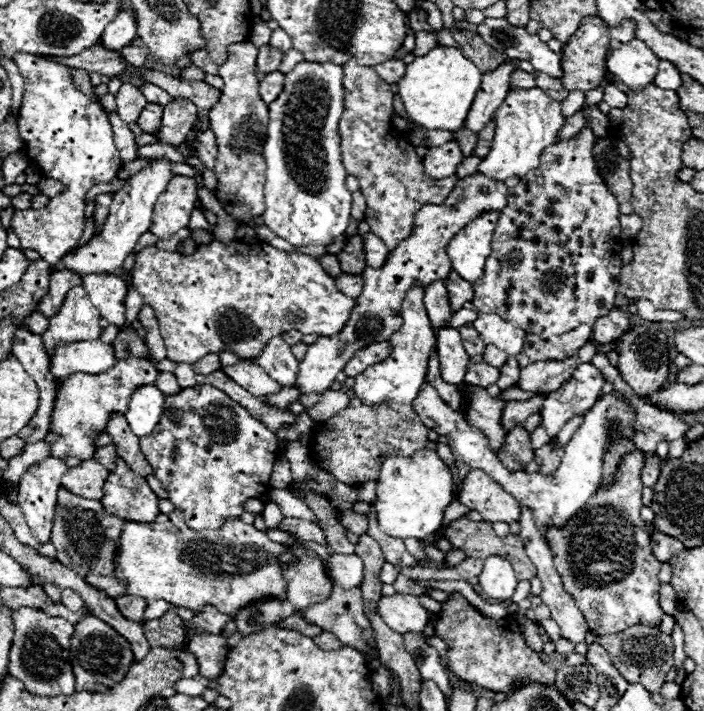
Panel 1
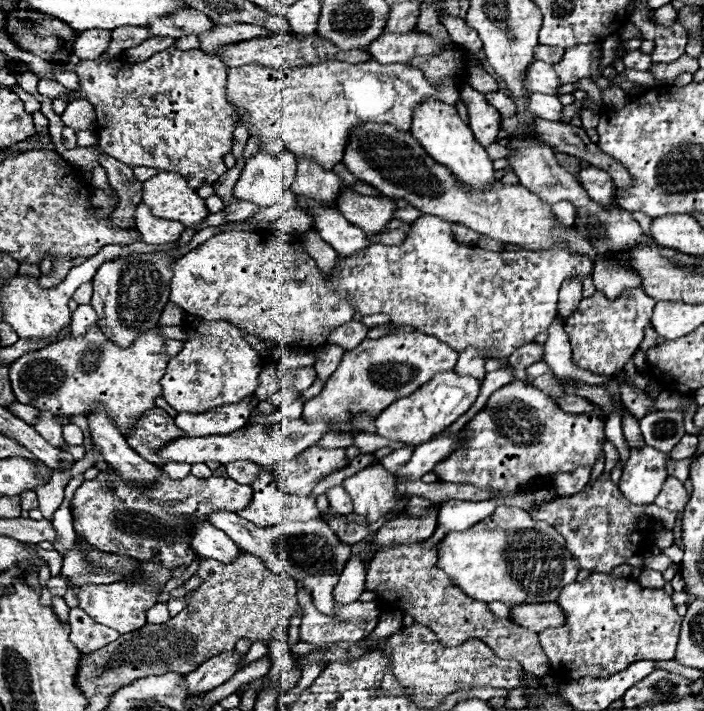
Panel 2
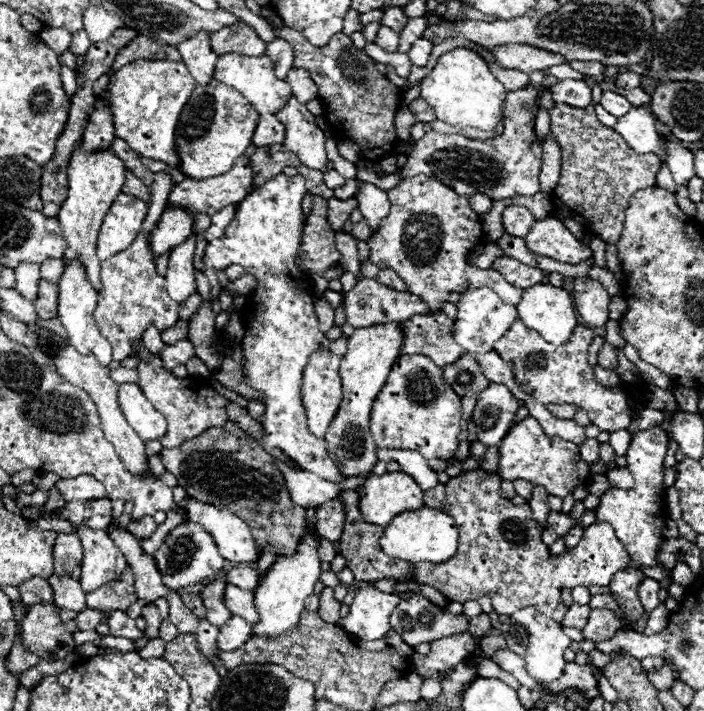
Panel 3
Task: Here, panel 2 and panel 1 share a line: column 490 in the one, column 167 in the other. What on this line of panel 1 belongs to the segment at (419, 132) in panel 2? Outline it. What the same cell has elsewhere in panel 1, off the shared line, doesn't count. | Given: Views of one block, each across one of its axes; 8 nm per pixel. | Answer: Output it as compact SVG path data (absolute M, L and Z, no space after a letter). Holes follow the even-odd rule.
M158 158L152 166L136 172L130 176L130 180L126 182L124 188L120 188L110 204L110 214L102 226L102 230L98 234L94 234L84 246L78 246L78 250L68 252L60 262L52 264L52 272L58 270L72 270L78 276L86 276L86 274L102 274L102 272L114 272L118 268L122 268L122 262L126 260L126 256L130 252L134 252L134 246L138 242L138 238L148 232L150 224L152 224L152 212L154 212L154 204L158 194L162 194L166 190L166 184L172 178L172 170L170 170L170 160L166 158Z

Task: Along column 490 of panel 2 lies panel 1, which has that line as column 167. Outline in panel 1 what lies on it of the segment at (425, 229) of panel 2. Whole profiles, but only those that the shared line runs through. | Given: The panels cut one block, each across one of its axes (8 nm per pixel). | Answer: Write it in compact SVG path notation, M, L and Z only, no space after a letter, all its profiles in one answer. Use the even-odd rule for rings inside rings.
M214 240L198 246L194 256L166 256L166 252L158 252L158 248L148 246L148 250L140 250L136 254L132 284L144 304L154 308L160 334L168 350L168 360L186 364L194 364L206 354L220 354L224 350L234 352L240 360L254 360L262 354L262 348L270 338L288 330L334 336L346 326L350 310L356 304L352 298L336 290L334 278L324 272L316 256L276 250L265 242L240 242L240 246L226 246L224 242Z

